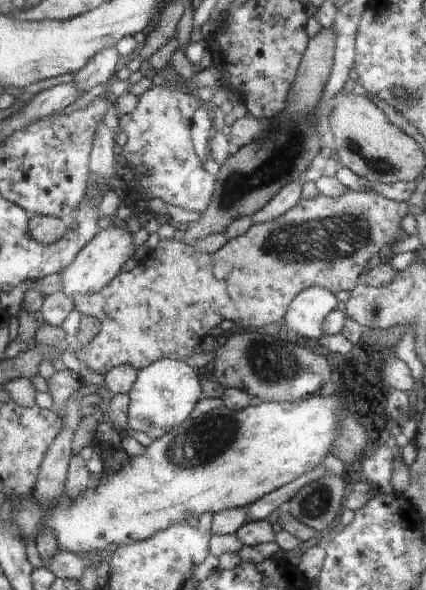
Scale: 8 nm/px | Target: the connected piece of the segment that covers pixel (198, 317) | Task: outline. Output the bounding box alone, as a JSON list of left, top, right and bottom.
[73,190,407,375]

